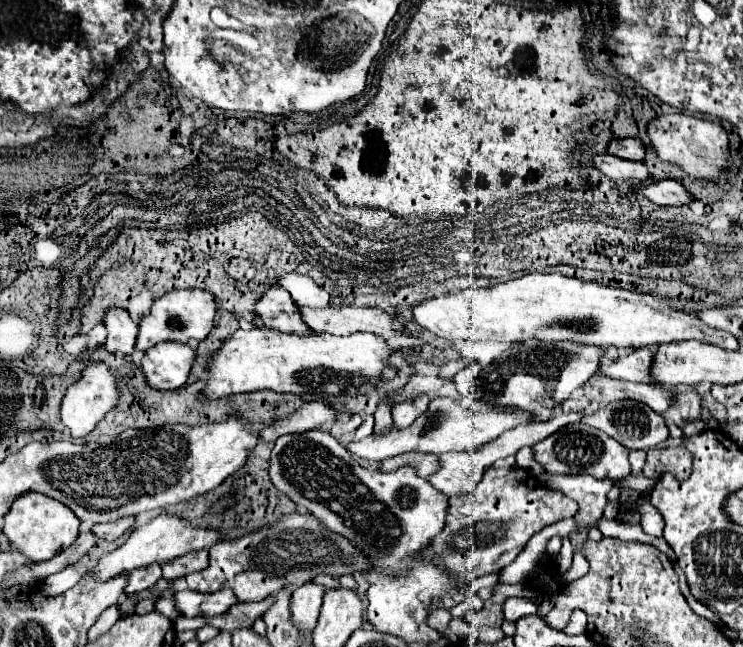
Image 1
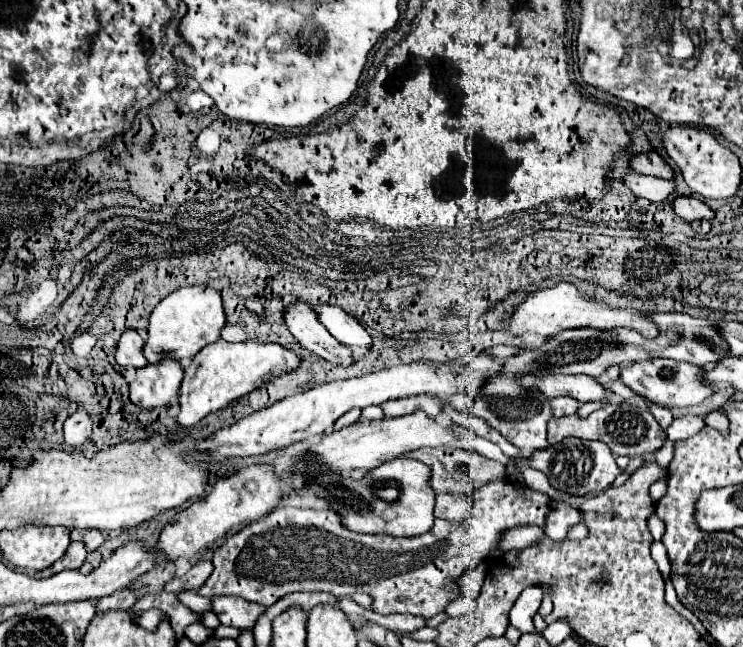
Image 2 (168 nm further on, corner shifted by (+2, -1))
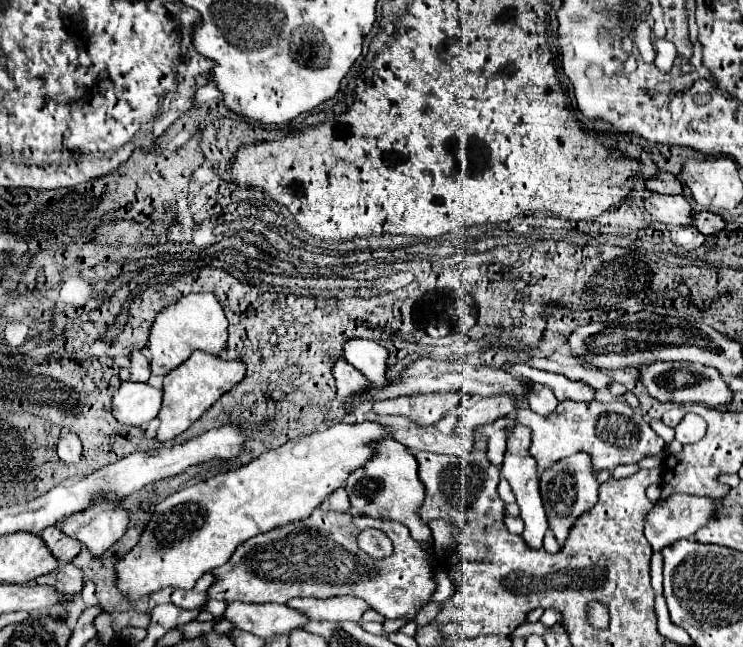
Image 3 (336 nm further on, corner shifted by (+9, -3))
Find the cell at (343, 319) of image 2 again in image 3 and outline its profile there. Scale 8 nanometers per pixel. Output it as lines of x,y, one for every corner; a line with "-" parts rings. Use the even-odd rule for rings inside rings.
347,339
343,343
343,355
345,359
357,367
371,383
375,385
385,385
385,359
387,359
387,349
381,347
377,341
367,341
367,339

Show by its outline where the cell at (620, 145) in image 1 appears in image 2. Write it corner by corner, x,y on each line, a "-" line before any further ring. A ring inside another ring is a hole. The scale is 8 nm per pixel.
650,151
650,153
640,153
640,155
632,155
632,161
630,161
632,169
642,173
642,175
656,175
660,179
674,179
674,171
672,167
656,153
656,151

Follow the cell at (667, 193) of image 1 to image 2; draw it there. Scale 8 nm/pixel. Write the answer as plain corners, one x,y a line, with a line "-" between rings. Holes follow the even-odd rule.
676,197
672,207
674,207
676,215
688,223
692,223
696,219
714,219
714,215
716,215
710,207
706,207
702,201
698,201
694,197

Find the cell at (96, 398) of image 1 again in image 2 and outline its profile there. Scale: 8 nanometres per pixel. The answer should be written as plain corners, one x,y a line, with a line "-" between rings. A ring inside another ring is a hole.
78,407
78,411
64,421
64,443
76,449
90,439
90,433
92,433
92,419
82,407

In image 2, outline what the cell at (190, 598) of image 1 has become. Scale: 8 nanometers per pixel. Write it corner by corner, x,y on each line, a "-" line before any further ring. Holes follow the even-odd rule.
214,597
212,611
218,615
222,625
232,625
238,629
254,629
264,605
244,601
242,597

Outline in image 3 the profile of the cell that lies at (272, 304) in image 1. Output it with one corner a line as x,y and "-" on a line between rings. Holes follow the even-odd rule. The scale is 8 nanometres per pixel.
345,357
335,359
333,377
337,379
337,395
353,395
353,391
363,391
365,387
369,387
365,375
349,365

